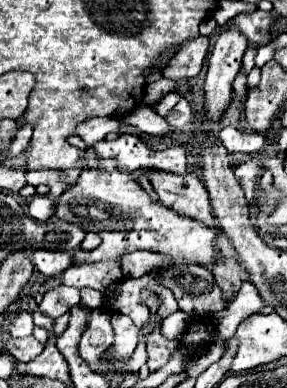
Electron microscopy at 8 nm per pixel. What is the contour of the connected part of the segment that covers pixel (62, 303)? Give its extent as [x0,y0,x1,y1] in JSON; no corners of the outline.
[40,286,80,318]

